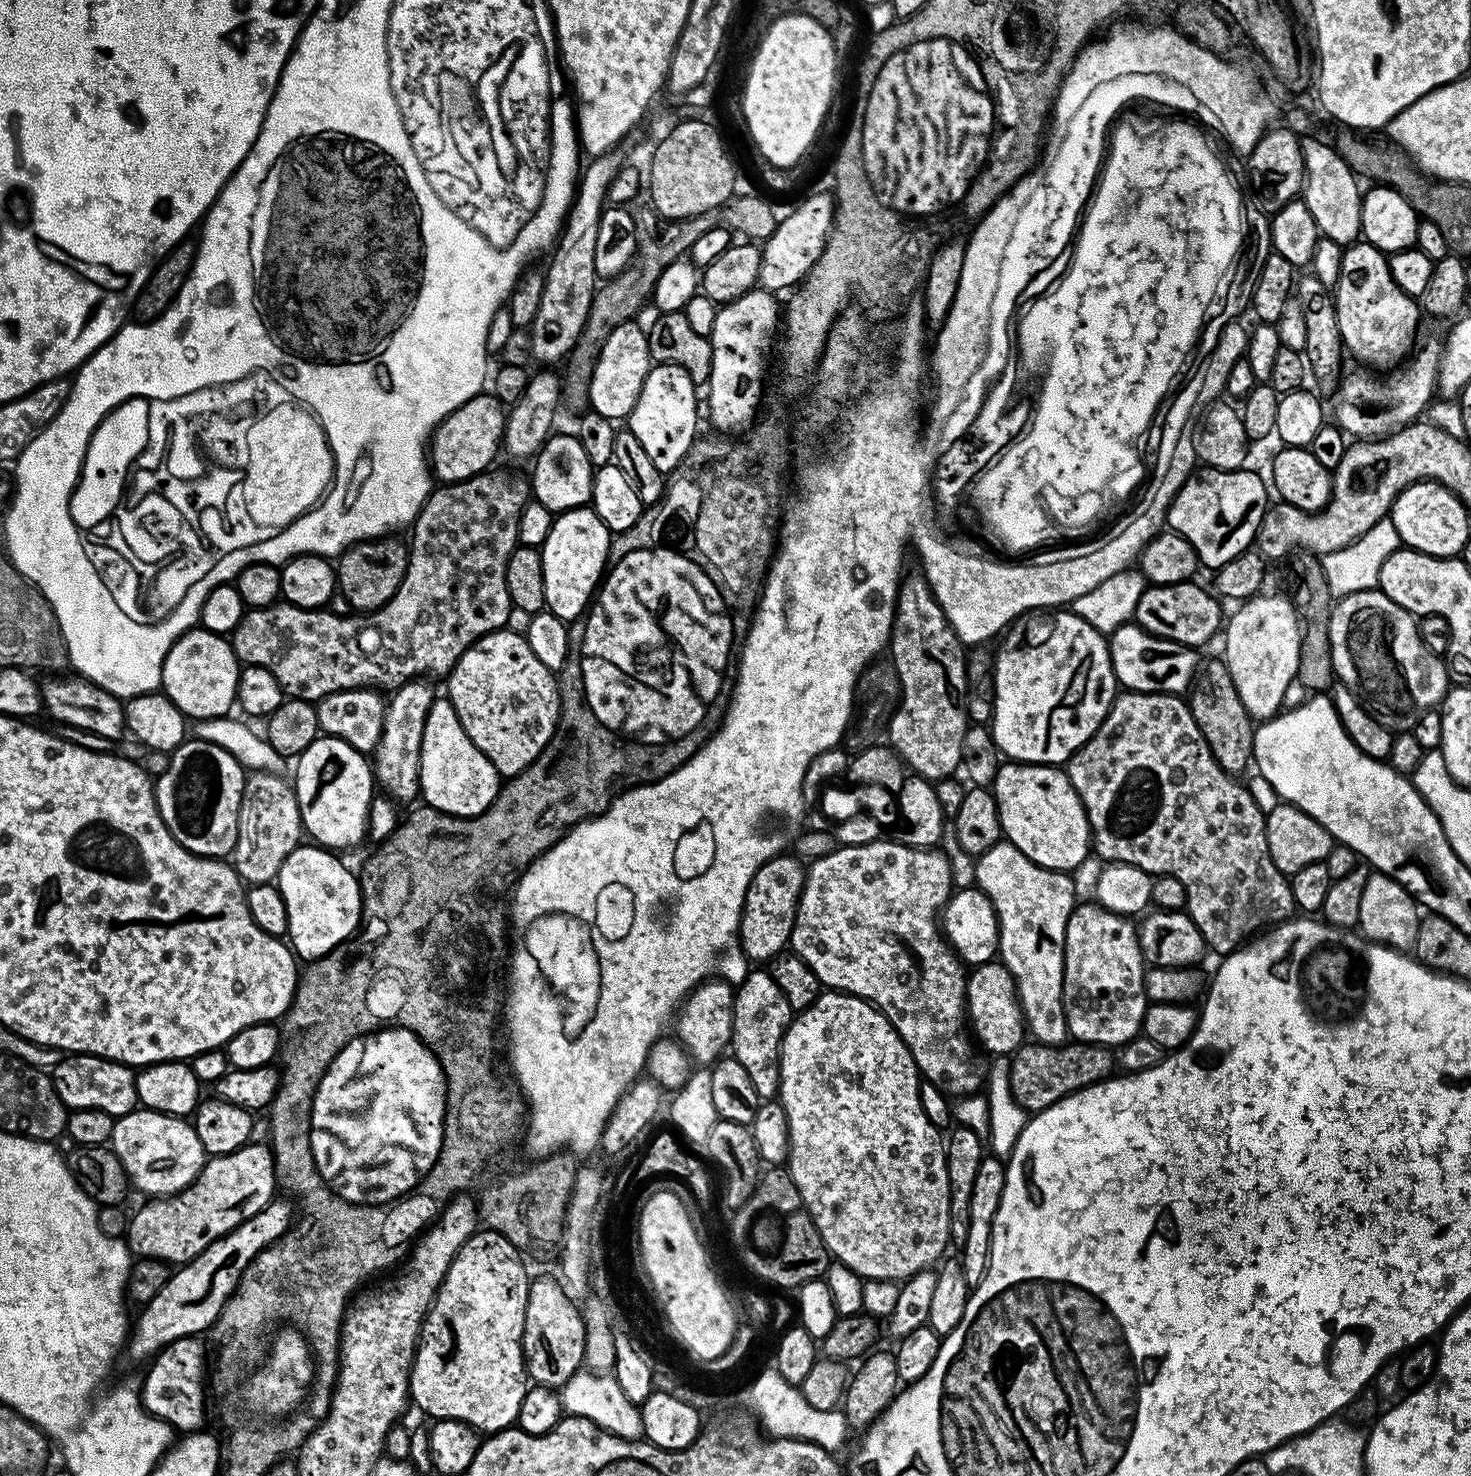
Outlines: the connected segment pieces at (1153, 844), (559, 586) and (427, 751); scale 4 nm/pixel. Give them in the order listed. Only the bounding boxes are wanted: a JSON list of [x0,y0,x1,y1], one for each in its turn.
[[1066,688,1293,954],[538,506,606,622],[419,700,500,819]]

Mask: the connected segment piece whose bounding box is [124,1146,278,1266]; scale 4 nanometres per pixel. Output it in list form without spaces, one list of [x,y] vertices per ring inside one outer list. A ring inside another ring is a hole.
[[[243,1146],[226,1155],[211,1155],[204,1163],[203,1170],[183,1191],[170,1197],[159,1197],[147,1201],[140,1210],[140,1215],[134,1215],[124,1237],[127,1249],[136,1254],[135,1257],[160,1262],[172,1262],[174,1266],[181,1266],[191,1262],[195,1257],[203,1255],[211,1249],[219,1238],[223,1238],[239,1227],[244,1221],[265,1211],[273,1195],[276,1194],[278,1184],[268,1184],[260,1172],[252,1172],[252,1164],[256,1164],[256,1152],[248,1152]]]

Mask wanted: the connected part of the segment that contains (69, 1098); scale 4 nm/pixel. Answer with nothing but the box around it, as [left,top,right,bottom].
[50,1054,137,1113]

